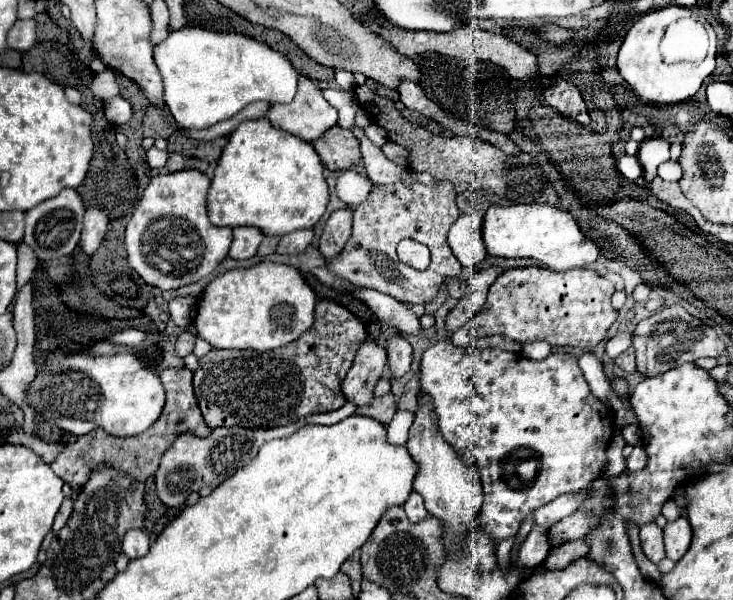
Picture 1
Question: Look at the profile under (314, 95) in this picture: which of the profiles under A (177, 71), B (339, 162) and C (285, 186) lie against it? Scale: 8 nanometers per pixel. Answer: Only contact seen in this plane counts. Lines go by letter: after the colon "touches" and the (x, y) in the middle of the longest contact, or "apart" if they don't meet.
A: touches (292, 99)
B: touches (325, 132)
C: touches (287, 132)

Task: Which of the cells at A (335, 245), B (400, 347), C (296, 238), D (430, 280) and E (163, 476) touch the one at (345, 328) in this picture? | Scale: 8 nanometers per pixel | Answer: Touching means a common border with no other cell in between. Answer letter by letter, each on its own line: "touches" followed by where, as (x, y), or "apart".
A: apart
B: apart
C: apart
D: apart
E: touches (278, 426)

